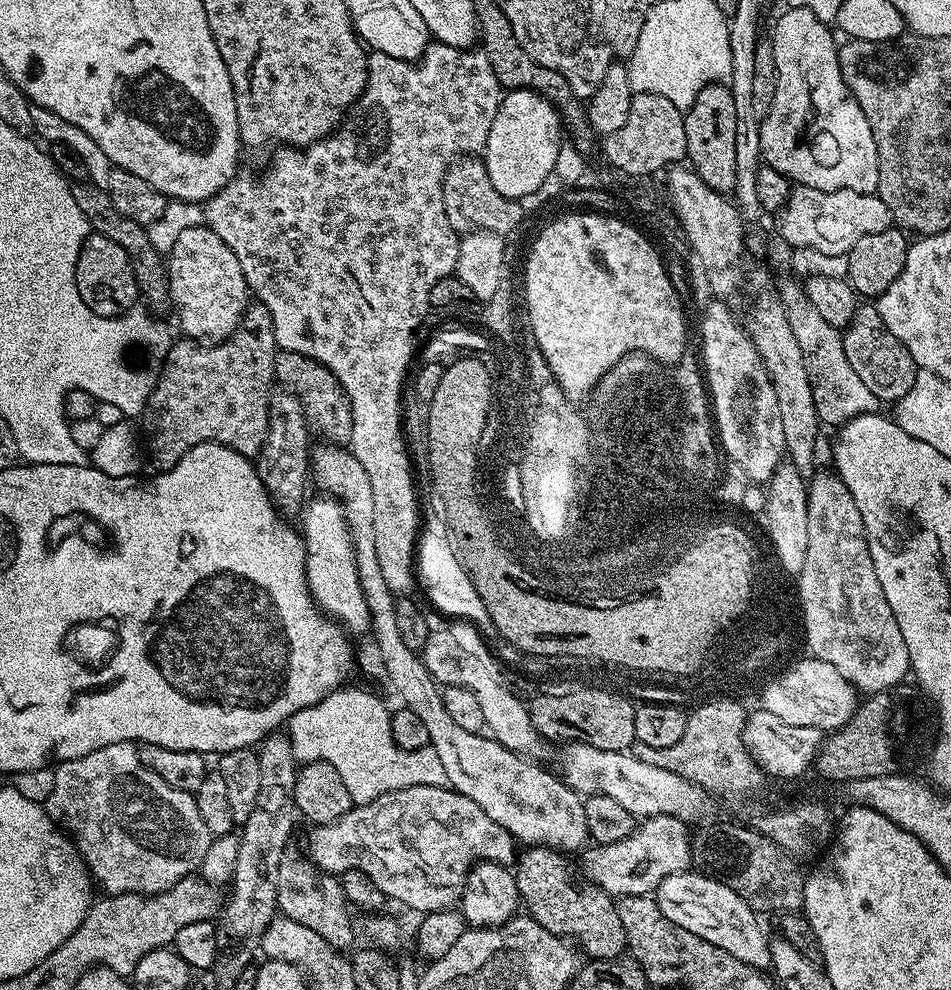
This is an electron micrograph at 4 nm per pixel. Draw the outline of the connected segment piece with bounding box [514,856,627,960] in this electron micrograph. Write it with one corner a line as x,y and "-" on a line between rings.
542,856
542,860
532,858
526,864
517,861
514,868
516,890
523,907
526,906
527,915
555,936
574,941
591,959
619,959
627,944
615,899
593,884
586,882
582,887
570,884
562,876
563,868
564,864
556,864
556,860
548,856

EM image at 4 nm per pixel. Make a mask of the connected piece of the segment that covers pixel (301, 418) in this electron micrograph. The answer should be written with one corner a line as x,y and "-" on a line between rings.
284,388
273,391
268,399
267,434
256,465
265,491
281,509
299,511
304,502
302,496
310,476
310,445
306,426
308,419
300,399

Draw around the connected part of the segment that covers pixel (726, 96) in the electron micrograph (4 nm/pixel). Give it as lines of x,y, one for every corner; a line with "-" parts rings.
722,82
707,84
694,98
694,102
684,112
684,125
686,126
686,160
693,172
706,182
706,186
713,192
728,194
735,186
735,104
730,88

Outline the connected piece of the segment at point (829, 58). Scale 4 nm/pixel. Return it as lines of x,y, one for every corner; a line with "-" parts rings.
789,7
776,20
776,29
770,35
774,62
777,63
777,93
768,115
760,121
763,163
785,176
793,185
805,184
823,192
837,192
849,188
855,192
875,193
878,186
878,150
866,114
850,94
840,73
838,44
832,41
827,23
810,10

